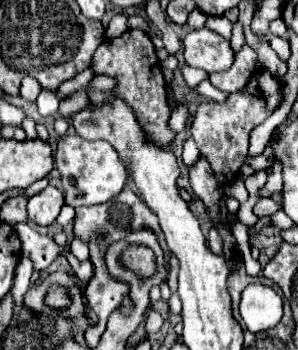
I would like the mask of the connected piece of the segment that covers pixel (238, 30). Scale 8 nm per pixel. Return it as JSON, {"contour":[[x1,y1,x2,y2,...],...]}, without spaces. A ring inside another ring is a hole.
{"contour":[[239,22,233,24,233,36,231,36,229,42,231,42,231,46,233,46,235,52,241,50,241,46,243,46,243,42,245,42,245,32,243,32,243,26,241,26]]}

